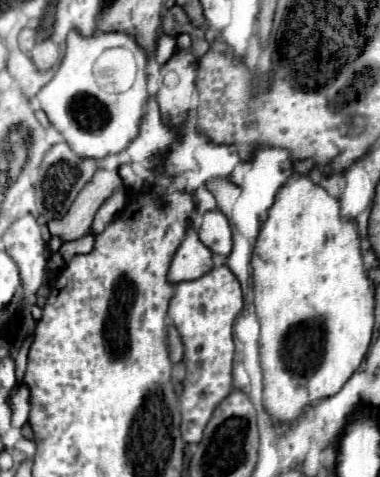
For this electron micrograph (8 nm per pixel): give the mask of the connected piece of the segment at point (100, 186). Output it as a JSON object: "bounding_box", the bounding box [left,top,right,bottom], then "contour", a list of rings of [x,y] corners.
{"bounding_box":[48,168,122,242],"contour":[[[100,168],[94,174],[94,178],[90,180],[90,184],[86,184],[86,188],[78,194],[78,198],[74,200],[70,212],[62,220],[48,222],[50,234],[52,236],[60,236],[64,242],[82,238],[90,230],[94,214],[98,212],[98,208],[102,206],[102,202],[120,184],[122,184],[122,180],[118,178],[116,170],[108,172],[108,170]]]}

